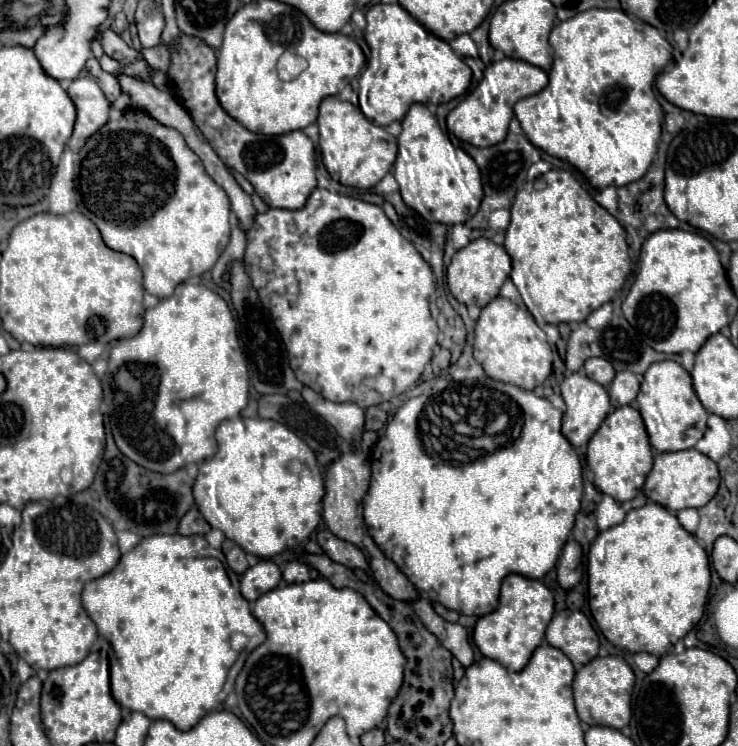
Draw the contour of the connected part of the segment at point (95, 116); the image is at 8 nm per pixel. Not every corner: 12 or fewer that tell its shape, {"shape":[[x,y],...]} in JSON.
{"shape":[[94,78],[72,80],[68,96],[78,112],[68,148],[108,120],[110,102]]}

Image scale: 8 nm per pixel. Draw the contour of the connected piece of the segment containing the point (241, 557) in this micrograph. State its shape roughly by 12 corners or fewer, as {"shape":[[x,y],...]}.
{"shape":[[224,540],[222,552],[228,566],[242,574],[248,568],[246,552],[232,540]]}

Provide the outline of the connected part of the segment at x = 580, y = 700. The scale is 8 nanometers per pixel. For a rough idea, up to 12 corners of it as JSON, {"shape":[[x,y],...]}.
{"shape":[[620,656],[576,672],[574,702],[588,726],[622,730],[634,672]]}

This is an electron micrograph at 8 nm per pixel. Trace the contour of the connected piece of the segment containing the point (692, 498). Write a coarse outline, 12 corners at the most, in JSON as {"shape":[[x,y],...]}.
{"shape":[[696,448],[662,452],[644,494],[672,512],[708,504],[718,466]]}

